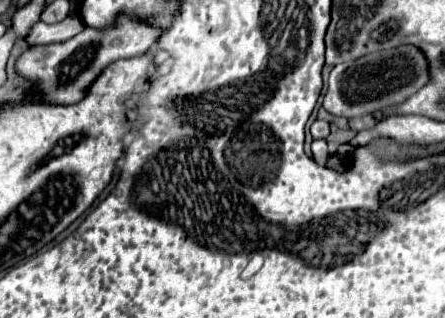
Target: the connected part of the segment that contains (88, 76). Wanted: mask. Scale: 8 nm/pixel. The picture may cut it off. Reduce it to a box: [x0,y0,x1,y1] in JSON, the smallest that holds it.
[17,17,161,103]

